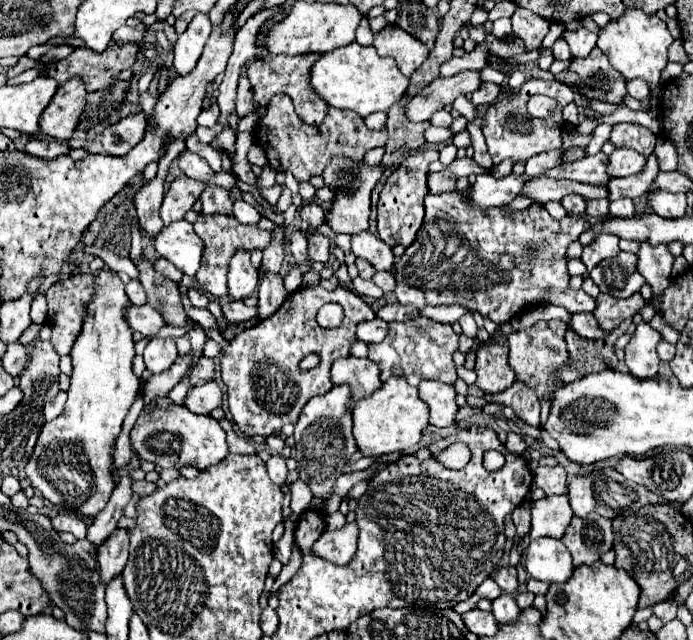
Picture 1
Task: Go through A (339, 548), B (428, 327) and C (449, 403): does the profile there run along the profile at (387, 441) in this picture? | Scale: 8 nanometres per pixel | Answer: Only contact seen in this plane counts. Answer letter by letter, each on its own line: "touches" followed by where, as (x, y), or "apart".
A: apart
B: touches (403, 377)
C: touches (425, 403)

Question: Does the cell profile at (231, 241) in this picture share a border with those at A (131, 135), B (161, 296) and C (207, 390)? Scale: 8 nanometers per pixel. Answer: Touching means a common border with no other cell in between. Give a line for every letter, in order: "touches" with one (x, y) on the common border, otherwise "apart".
A: apart
B: apart
C: apart

